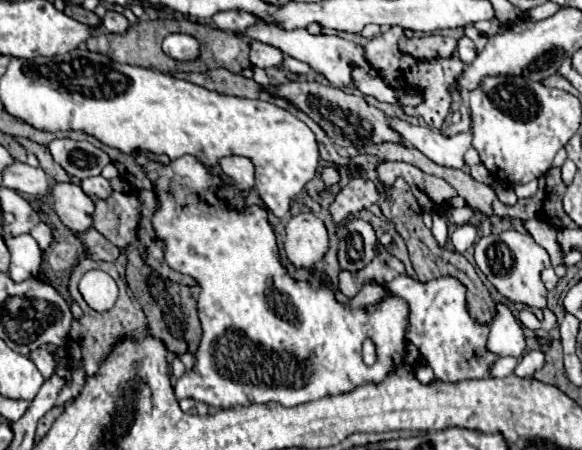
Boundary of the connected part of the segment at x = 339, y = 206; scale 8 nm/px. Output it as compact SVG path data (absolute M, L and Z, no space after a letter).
M352 178L340 194L334 198L330 212L336 222L336 212L350 212L350 210L364 210L372 204L376 204L380 194L376 192L376 186L372 180L366 178Z

